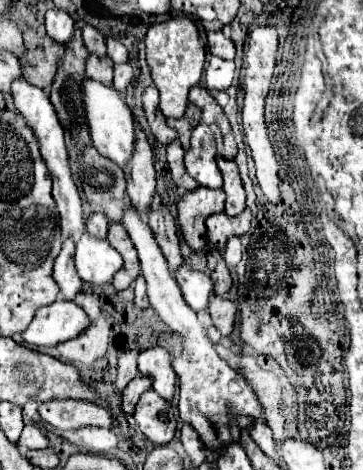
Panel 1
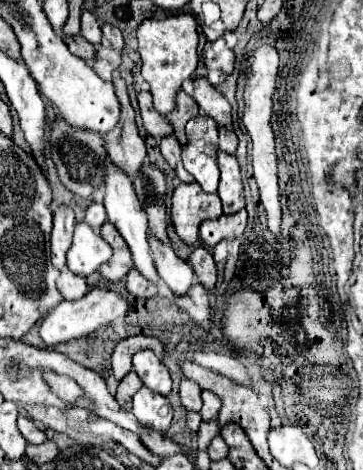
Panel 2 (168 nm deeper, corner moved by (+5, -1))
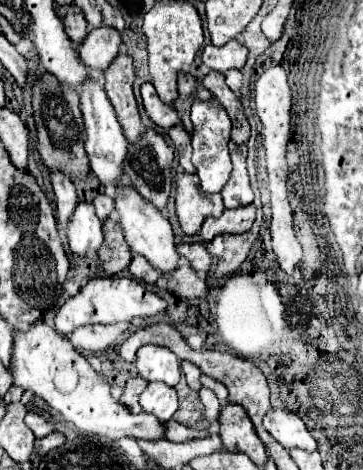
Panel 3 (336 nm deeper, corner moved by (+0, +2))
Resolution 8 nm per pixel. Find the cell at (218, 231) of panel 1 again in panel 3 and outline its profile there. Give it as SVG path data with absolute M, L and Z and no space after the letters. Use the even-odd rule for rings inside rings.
M254 204L234 208L234 210L224 210L224 214L220 218L208 218L202 224L200 236L202 236L204 242L210 242L218 234L242 234L242 232L248 232L252 228L254 214L256 214Z

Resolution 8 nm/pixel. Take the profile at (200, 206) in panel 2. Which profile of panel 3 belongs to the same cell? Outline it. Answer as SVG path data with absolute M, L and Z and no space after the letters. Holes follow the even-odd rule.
M176 174L176 216L184 234L196 234L208 216L218 218L222 212L222 196L202 192L196 174Z

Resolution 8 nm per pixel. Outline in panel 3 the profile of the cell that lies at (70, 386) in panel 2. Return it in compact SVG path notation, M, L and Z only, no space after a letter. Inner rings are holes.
M34 322L30 330L14 330L14 352L10 358L14 384L44 398L64 420L72 422L80 432L106 436L110 440L136 438L136 440L164 440L166 424L152 414L132 414L126 406L116 402L110 394L110 382L104 374L96 372L90 362L80 354L66 336L58 334L44 322Z

